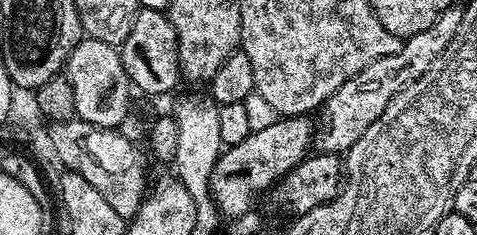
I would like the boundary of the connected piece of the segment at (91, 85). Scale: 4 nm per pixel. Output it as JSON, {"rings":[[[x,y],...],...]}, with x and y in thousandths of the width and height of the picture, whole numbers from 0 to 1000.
{"rings":[[[184,157],[172,162],[136,264],[132,315],[145,336],[149,379],[155,383],[157,464],[161,468],[159,502],[214,549],[252,545],[252,523],[270,489],[270,387],[275,391],[275,357],[266,311],[258,294],[254,221],[247,204],[224,191],[216,174],[199,174]]]}

